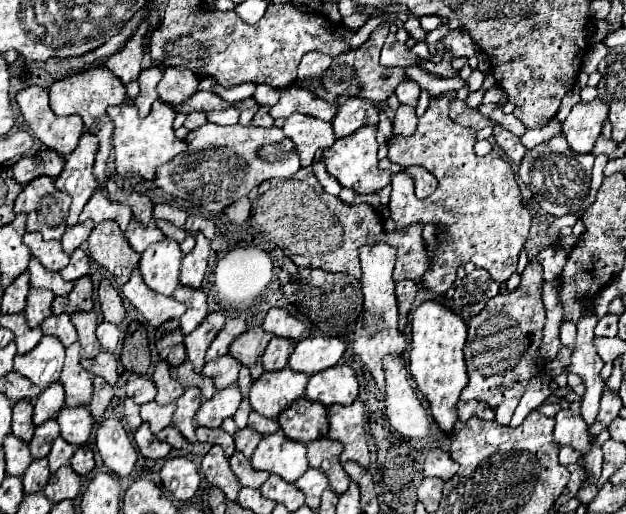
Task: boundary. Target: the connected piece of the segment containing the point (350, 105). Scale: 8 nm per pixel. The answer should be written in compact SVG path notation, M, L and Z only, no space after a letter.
M324 94L324 100L338 100L340 102L340 114L332 120L332 126L336 130L336 138L350 136L362 126L376 126L378 124L378 108L364 100L364 98L334 98L332 94Z

